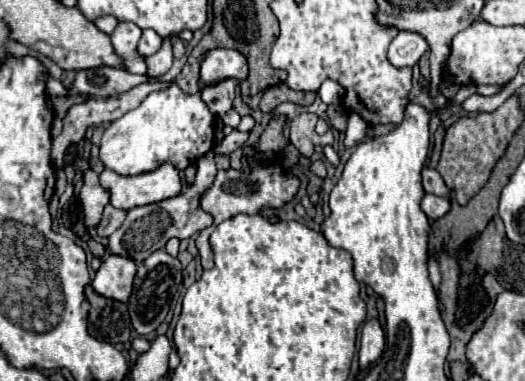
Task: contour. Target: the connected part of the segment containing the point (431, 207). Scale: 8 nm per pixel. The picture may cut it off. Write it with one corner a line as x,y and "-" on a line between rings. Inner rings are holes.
424,194
422,210
428,214
430,220
436,220
436,218
444,216
450,210
450,202
442,196
436,196
436,194

